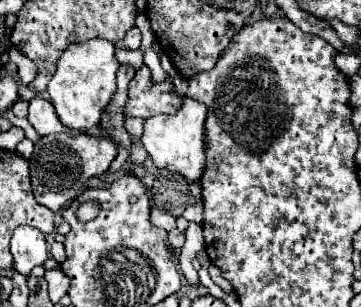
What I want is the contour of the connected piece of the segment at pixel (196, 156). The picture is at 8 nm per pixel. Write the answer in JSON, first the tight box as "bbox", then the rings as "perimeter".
{"bbox":[142,53,208,181],"perimeter":[[[160,53],[160,59],[162,59],[162,67],[168,71],[168,75],[170,75],[170,79],[174,83],[174,91],[182,97],[182,107],[174,115],[150,117],[144,123],[142,143],[144,143],[146,151],[150,153],[156,167],[180,173],[186,179],[196,181],[196,179],[202,177],[204,163],[206,163],[206,115],[208,115],[208,107],[204,103],[200,103],[200,101],[186,95],[188,79],[178,73],[174,63],[168,59],[168,55]]]}

